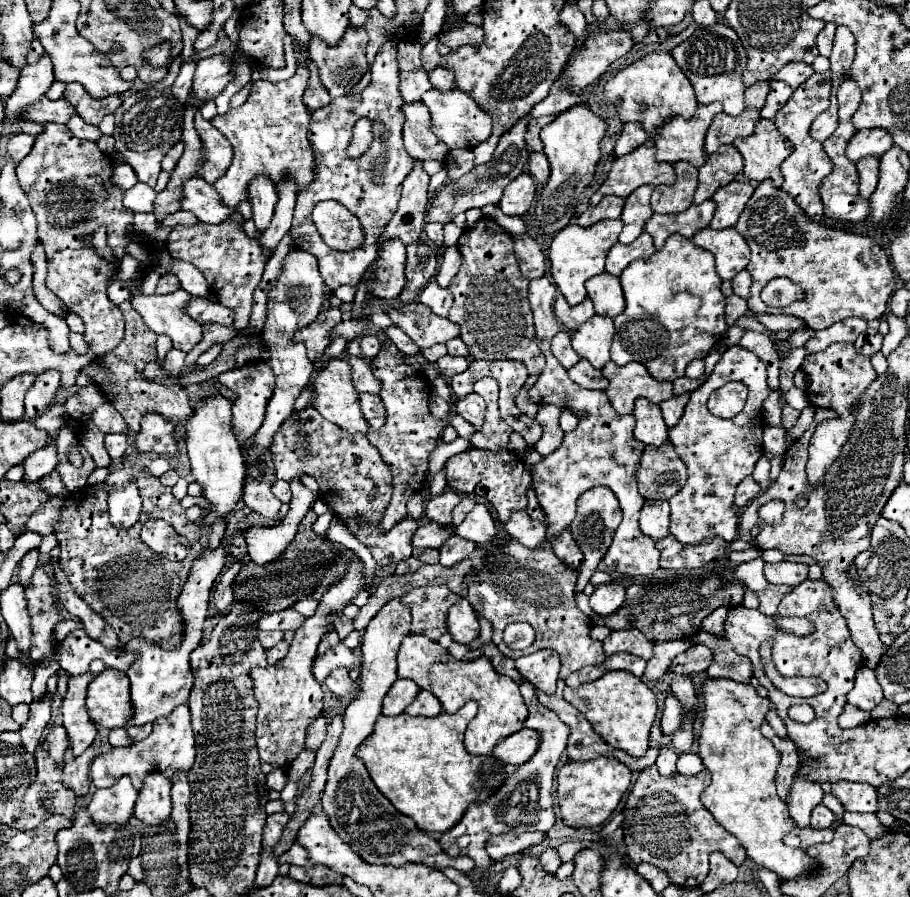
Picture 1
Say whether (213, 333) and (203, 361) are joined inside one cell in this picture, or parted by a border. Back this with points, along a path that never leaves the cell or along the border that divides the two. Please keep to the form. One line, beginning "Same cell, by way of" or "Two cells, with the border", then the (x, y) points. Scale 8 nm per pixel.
Two cells, with the border (196, 367), (196, 361), (204, 351), (207, 351), (216, 343), (223, 344)

